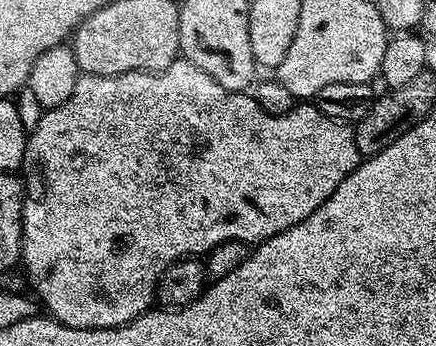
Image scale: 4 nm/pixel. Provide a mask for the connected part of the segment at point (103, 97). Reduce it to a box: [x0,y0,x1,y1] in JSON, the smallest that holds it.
[20,56,362,330]

